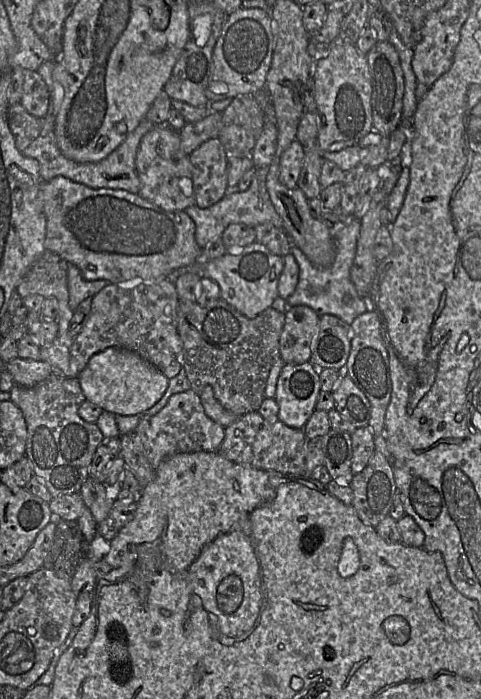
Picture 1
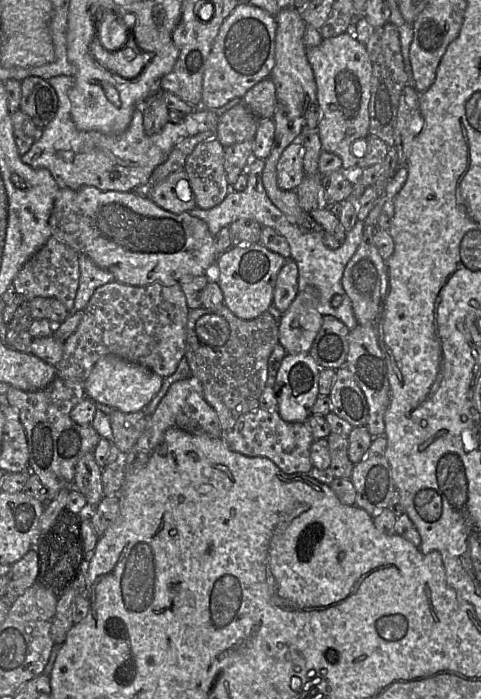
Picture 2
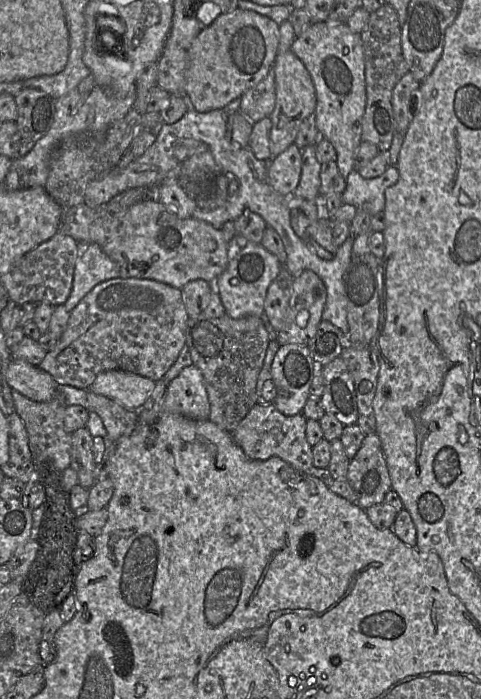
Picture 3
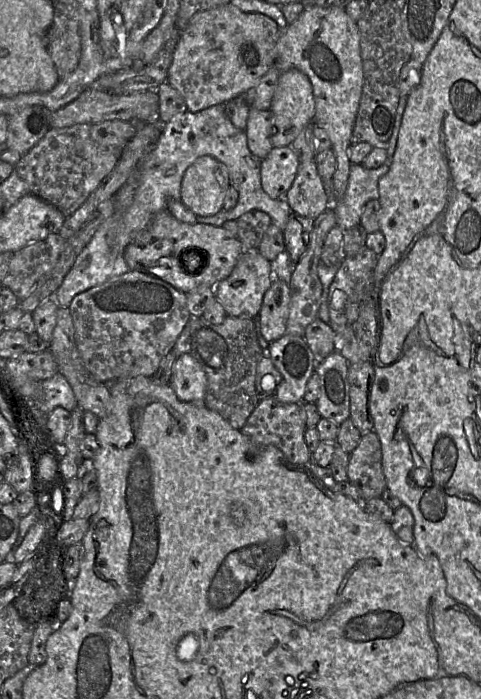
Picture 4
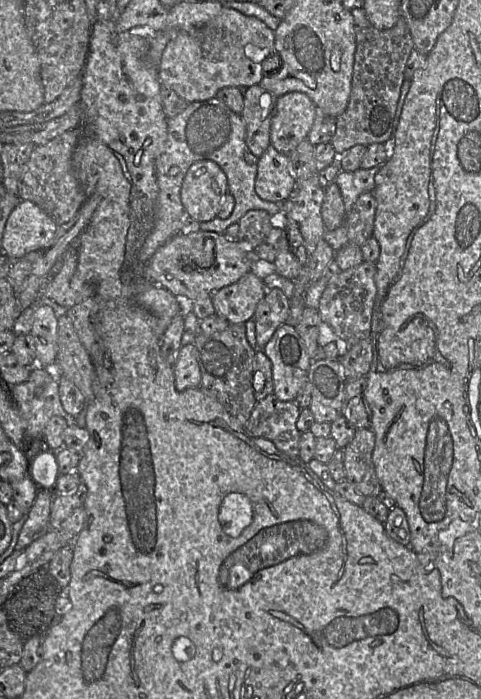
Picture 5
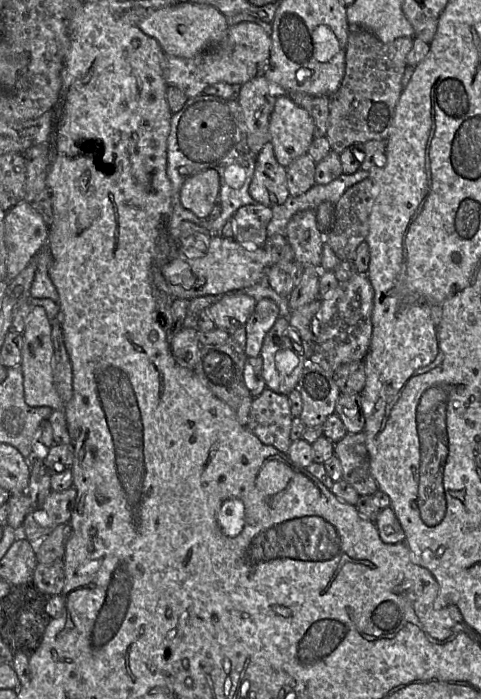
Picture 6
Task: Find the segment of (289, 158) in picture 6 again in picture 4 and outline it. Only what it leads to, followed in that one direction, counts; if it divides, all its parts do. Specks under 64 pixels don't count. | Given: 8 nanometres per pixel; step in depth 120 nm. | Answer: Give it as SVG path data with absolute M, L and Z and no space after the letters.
M295 68L283 72L279 76L269 110L272 113L272 123L269 130L272 146L291 146L302 129L314 121L315 101L312 85L307 75Z

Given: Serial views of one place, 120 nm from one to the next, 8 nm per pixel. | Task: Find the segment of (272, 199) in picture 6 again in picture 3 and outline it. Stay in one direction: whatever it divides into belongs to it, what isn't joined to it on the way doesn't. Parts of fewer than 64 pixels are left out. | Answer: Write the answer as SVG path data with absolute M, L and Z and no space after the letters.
M294 143L278 156L268 161L267 181L269 185L284 197L293 196L301 175L302 150Z

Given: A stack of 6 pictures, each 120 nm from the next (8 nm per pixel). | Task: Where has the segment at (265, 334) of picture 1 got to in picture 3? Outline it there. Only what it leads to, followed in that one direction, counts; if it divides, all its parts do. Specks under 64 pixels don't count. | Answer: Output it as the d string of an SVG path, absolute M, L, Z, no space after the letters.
M203 312L189 317L186 328L186 346L193 364L202 372L210 404L209 420L221 429L231 433L250 409L257 403L257 380L263 367L266 351L270 342L268 331L260 317L248 315L231 318L226 313L218 318L206 316Z

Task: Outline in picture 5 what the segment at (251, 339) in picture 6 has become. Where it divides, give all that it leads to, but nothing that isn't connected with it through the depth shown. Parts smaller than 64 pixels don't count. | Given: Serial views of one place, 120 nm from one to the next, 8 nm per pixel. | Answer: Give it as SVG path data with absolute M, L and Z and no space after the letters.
M279 288L267 289L259 302L253 320L257 347L264 348L279 326L289 321L290 299Z

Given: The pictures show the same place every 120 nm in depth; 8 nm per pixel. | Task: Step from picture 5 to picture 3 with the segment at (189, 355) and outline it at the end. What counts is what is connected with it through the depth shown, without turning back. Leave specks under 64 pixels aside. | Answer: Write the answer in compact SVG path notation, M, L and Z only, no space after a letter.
M194 365L185 367L169 384L161 403L161 413L180 414L194 420L209 420L210 404L202 372Z

